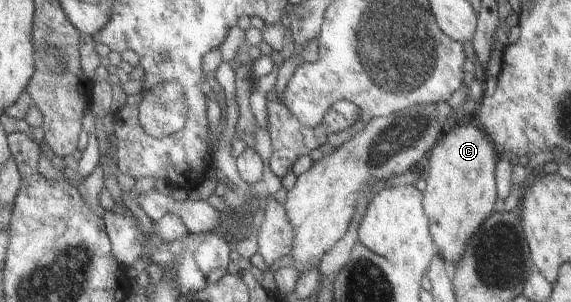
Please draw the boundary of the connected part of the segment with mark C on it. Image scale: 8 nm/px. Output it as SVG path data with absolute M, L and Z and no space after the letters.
M460 117L456 127L444 133L430 150L422 205L429 219L435 253L452 265L452 272L463 257L468 240L494 212L498 199L495 184L497 158L491 139L482 129L470 123L469 117Z

